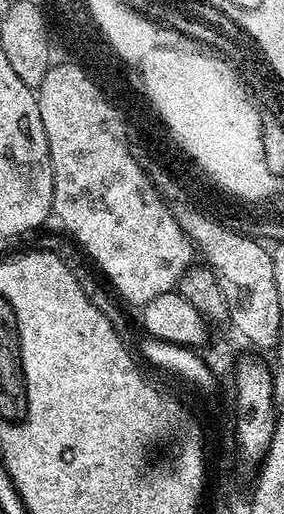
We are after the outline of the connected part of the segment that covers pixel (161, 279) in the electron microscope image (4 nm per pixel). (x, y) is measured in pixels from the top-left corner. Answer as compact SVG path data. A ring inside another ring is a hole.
M63 66L49 69L36 91L36 100L42 113L42 125L46 129L46 141L50 145L55 218L60 218L61 225L100 266L99 274L111 284L125 304L143 305L154 301L154 297L162 293L176 291L180 280L193 266L194 244L180 226L173 208L164 199L156 197L153 203L148 203L149 176L143 170L137 170L136 163L128 155L123 127L118 125L117 118L109 110L109 103L104 103L96 88L80 71Z

